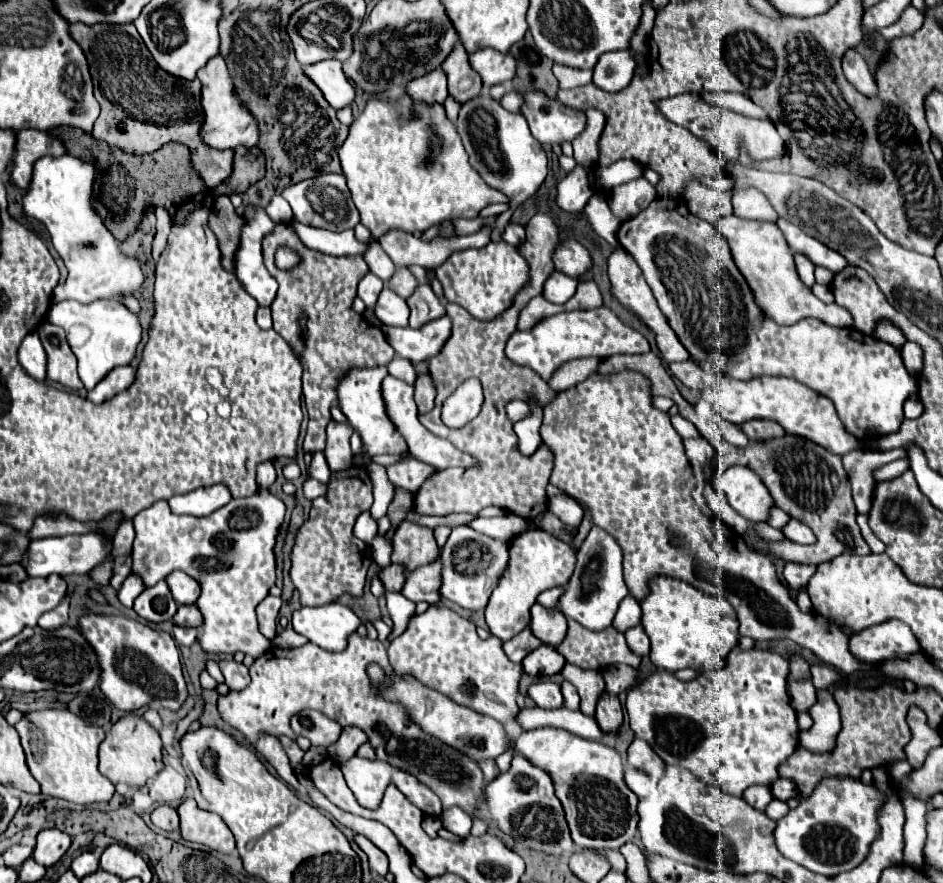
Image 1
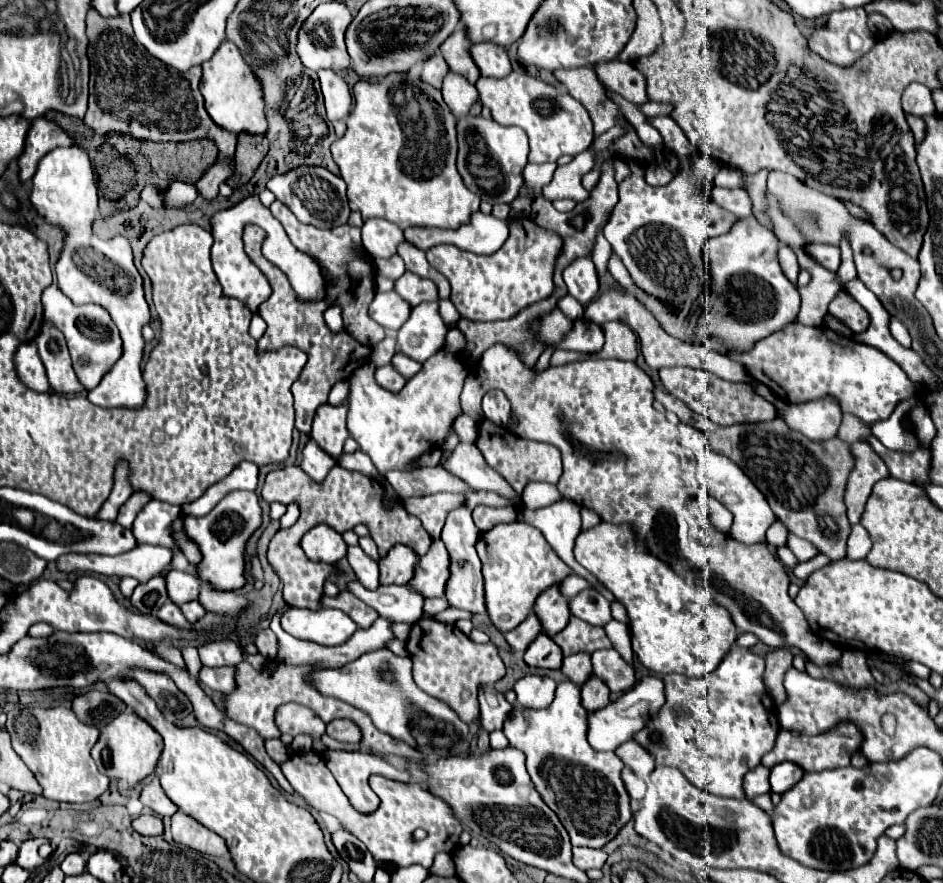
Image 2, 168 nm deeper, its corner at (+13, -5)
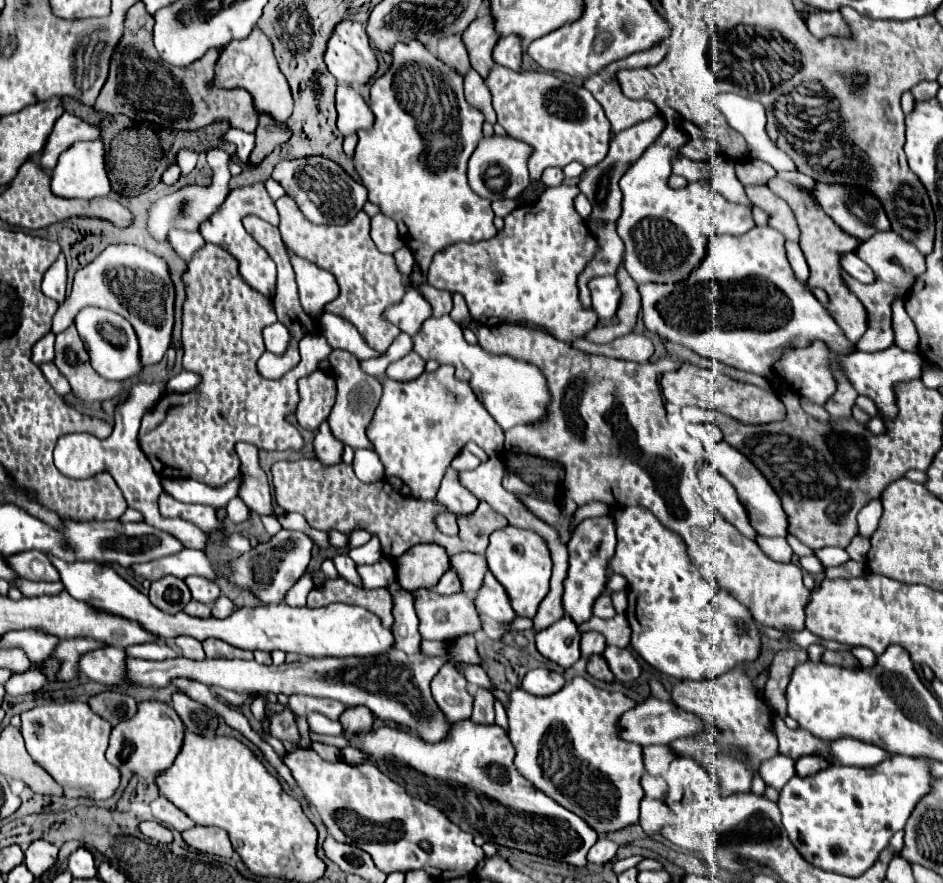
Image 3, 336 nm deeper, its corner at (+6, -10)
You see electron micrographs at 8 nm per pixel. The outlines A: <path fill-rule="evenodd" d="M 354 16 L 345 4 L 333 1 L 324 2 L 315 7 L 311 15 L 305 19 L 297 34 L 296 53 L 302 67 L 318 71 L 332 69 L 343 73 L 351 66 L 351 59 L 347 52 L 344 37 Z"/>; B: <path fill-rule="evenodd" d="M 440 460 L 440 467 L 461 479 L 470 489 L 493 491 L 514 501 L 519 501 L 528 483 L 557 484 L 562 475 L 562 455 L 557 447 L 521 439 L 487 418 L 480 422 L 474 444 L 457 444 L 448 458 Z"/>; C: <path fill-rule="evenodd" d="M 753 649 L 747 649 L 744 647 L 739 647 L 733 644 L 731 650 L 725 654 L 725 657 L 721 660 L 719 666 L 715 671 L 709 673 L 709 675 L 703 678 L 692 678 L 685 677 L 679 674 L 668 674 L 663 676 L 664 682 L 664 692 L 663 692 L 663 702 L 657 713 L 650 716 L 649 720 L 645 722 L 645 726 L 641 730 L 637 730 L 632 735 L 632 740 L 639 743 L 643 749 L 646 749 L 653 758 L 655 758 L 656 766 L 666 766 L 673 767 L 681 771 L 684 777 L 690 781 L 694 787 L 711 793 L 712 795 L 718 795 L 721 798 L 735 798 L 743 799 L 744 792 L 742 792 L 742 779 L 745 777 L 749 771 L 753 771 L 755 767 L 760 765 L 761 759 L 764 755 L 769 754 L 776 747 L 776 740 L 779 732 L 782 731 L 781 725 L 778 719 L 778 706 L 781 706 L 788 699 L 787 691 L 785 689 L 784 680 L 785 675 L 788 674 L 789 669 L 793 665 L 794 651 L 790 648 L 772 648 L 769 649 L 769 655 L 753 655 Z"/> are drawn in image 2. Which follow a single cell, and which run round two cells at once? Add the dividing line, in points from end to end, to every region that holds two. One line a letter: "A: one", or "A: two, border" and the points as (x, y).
A: one
B: two, border (473, 444), (484, 461), (511, 487), (519, 498)
C: two, border (764, 655), (763, 684), (777, 706)

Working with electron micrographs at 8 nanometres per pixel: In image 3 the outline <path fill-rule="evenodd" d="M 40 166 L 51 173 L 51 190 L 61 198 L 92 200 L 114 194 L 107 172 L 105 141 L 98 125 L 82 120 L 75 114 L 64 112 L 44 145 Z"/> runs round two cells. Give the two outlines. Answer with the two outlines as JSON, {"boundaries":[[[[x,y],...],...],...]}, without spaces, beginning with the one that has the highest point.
{"boundaries":[[[[64,112],[54,124],[54,129],[44,145],[39,164],[51,172],[56,167],[62,152],[68,150],[72,144],[96,140],[100,137],[101,129],[98,125],[82,120],[75,114]]],[[[102,137],[91,141],[81,141],[72,144],[62,152],[54,170],[51,170],[51,190],[61,198],[92,200],[103,195],[114,194],[111,180],[107,172],[105,159],[105,141]]]]}

